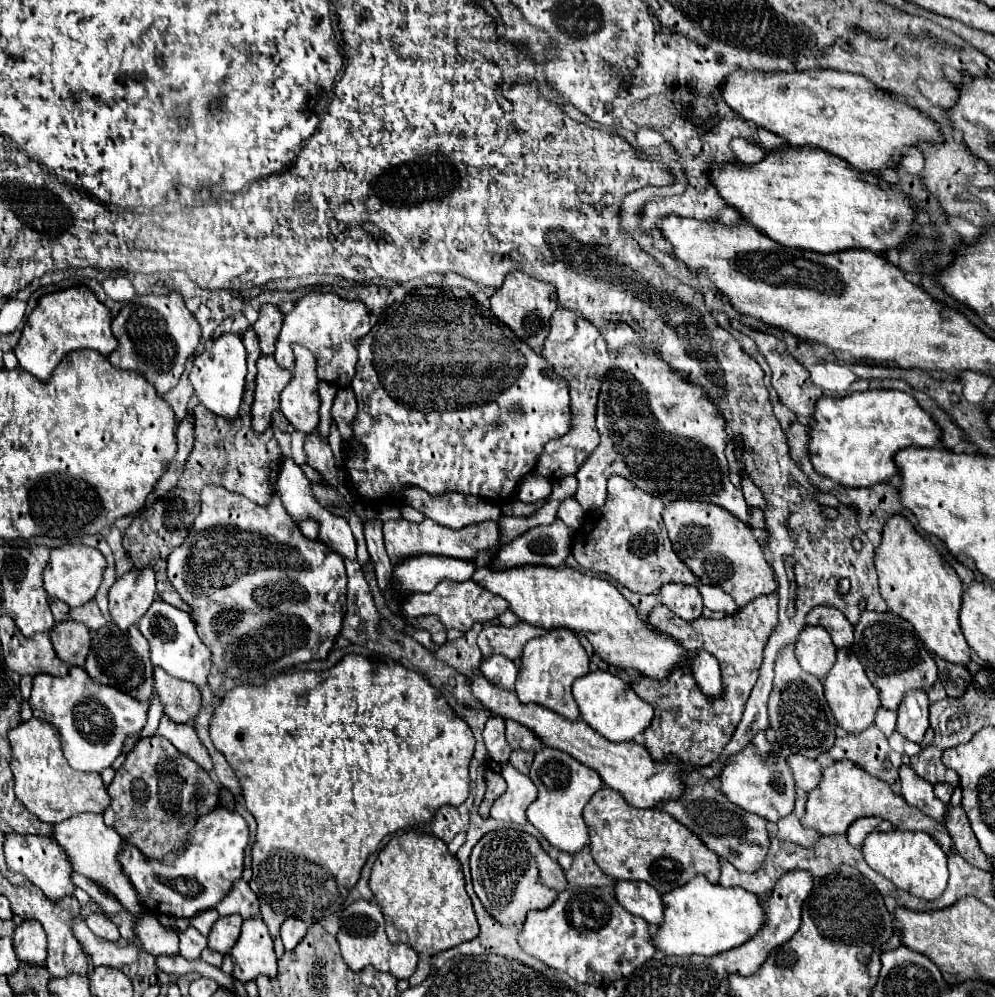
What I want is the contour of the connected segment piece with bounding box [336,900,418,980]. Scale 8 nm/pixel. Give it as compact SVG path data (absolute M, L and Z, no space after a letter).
M358 900L350 904L340 918L340 932L338 932L338 944L344 962L352 970L362 970L366 966L374 966L380 972L392 974L396 980L408 980L418 964L418 954L412 952L410 946L406 944L392 944L386 934L384 934L384 916L378 904L368 902L368 900Z

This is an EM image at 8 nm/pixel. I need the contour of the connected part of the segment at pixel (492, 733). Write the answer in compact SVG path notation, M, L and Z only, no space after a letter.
M490 716L488 718L488 722L484 726L484 732L482 732L482 738L484 738L484 744L486 744L486 750L488 750L490 758L498 764L506 764L512 748L508 746L508 742L504 738L502 716Z

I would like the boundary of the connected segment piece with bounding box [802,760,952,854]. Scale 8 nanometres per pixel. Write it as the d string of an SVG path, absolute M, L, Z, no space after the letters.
M838 760L832 766L824 768L824 778L822 784L818 784L818 788L814 788L808 794L808 802L806 802L806 814L802 818L802 826L804 828L812 828L820 834L846 834L848 826L864 816L880 816L884 820L888 820L894 828L898 830L922 830L928 832L946 854L952 852L952 838L948 834L946 828L942 828L942 824L938 824L936 820L930 820L926 814L918 812L918 808L914 810L910 804L906 804L906 800L898 794L892 792L892 788L870 776L864 768L860 768L858 764L850 762L850 760Z

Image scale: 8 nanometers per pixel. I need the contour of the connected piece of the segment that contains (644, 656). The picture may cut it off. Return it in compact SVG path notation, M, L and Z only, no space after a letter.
M522 566L522 568L512 568L506 572L494 572L490 568L480 568L474 574L474 580L478 584L482 584L484 588L488 588L490 592L502 596L508 604L510 610L522 620L528 622L532 626L544 628L544 630L552 630L552 628L568 628L576 634L584 634L588 638L588 642L594 646L594 650L600 654L602 660L606 660L608 664L622 668L622 670L632 670L638 672L642 676L654 678L654 680L664 680L666 676L670 676L674 670L678 668L688 668L696 680L698 690L708 698L708 700L720 700L724 696L724 684L722 684L722 674L720 674L720 664L718 660L706 652L706 650L698 650L698 652L686 652L686 648L682 644L678 644L678 640L674 640L672 636L652 628L652 624L642 618L638 614L638 610L606 580L596 578L596 576L586 576L578 570L572 570L568 566L564 568L546 568L546 566Z

